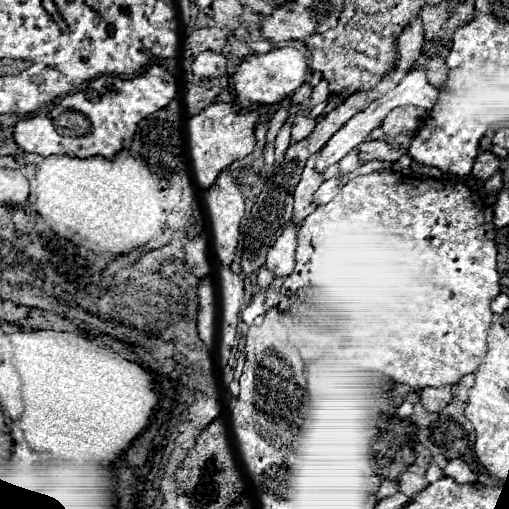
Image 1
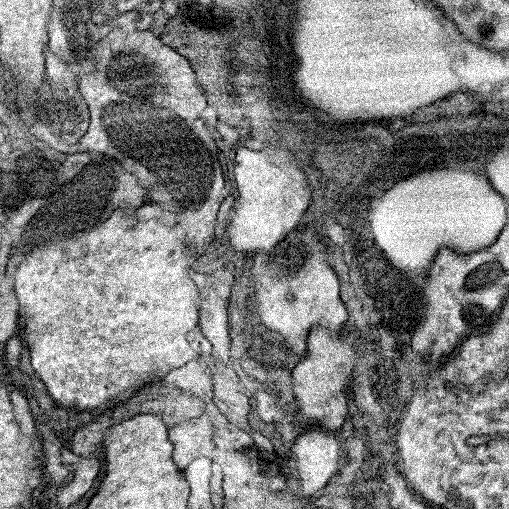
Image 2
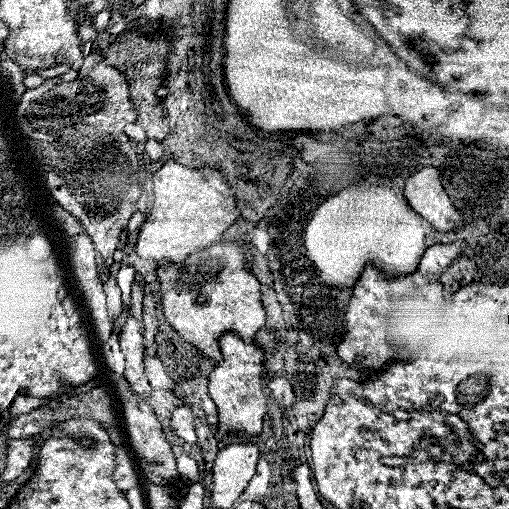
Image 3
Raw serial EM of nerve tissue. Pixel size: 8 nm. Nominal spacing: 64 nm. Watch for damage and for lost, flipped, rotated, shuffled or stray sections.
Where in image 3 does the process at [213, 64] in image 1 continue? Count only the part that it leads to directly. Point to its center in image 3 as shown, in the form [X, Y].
[283, 392]

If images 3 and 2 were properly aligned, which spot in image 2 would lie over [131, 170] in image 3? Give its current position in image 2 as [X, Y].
[213, 158]

